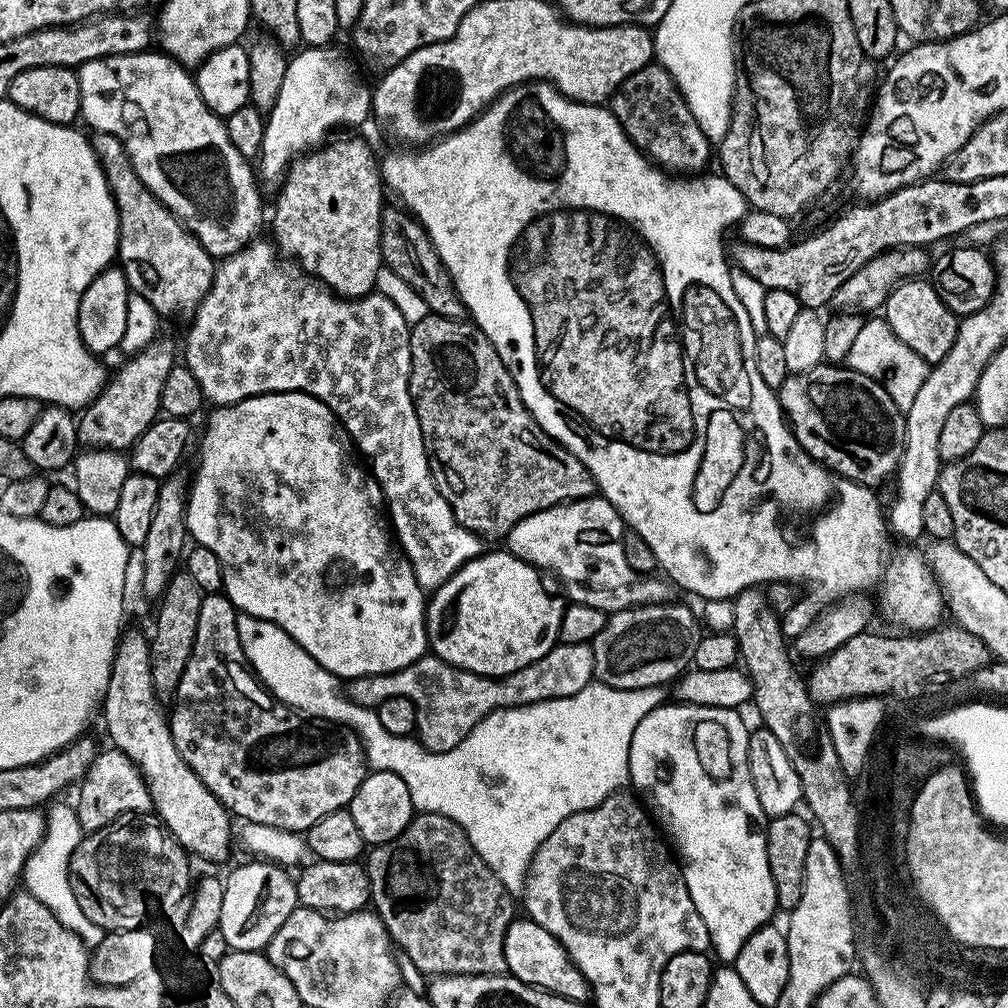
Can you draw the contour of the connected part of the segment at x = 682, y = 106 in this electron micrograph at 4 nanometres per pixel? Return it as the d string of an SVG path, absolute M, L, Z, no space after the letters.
M659 62L642 66L638 74L630 74L630 78L626 78L612 95L610 111L633 146L644 153L653 164L663 166L672 174L700 174L707 169L704 167L708 164L708 155L711 152L713 155L713 145L706 138L706 134L702 134L702 126L698 126L694 114L690 114L690 106L686 106L686 98L678 90L674 78Z

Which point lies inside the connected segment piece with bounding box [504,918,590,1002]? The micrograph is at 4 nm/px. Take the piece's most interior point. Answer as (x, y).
(533, 955)

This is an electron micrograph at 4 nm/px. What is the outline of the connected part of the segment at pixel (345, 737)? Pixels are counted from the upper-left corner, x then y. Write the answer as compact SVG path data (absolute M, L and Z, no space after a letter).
M223 594L205 595L202 610L198 610L198 630L194 634L192 653L174 693L176 705L170 708L170 727L174 746L178 746L178 754L182 754L182 758L191 766L194 774L198 774L201 782L223 802L224 807L233 817L241 816L239 819L244 822L258 822L262 826L278 826L282 830L304 834L307 833L310 826L314 826L314 822L318 822L318 818L331 812L347 809L348 803L354 798L354 794L358 790L358 786L362 786L365 776L370 771L368 756L364 753L364 744L352 729L331 722L300 724L301 713L297 709L281 702L269 689L268 693L256 681L257 673L246 663L246 649L241 646L238 638L237 615L235 606L228 601L227 596Z

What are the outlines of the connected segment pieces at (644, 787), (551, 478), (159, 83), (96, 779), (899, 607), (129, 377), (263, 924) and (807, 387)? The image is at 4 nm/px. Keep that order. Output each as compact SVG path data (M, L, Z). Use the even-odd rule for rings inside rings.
M661 703L654 711L648 712L634 730L628 759L630 784L654 813L663 835L670 841L682 865L686 890L690 890L690 898L694 898L694 910L698 910L698 914L702 914L702 922L706 922L708 943L714 949L714 956L716 948L715 959L734 962L742 946L746 946L748 939L771 921L768 919L772 911L778 908L768 857L766 817L762 802L758 802L758 790L754 790L754 782L750 778L750 728L744 725L740 712L735 708L668 703Z
M429 314L426 318L422 318L422 322L411 325L412 373L408 389L412 395L412 405L420 423L422 438L428 446L428 465L432 471L436 489L440 491L442 498L446 498L446 502L450 502L450 506L454 510L454 518L462 526L466 526L466 530L476 533L481 538L489 538L488 536L504 538L515 524L522 522L522 518L526 518L530 514L538 514L547 508L553 508L556 504L566 504L569 500L586 500L597 491L597 487L596 483L592 481L592 475L586 470L586 466L582 466L579 458L573 452L567 452L557 440L552 439L550 434L546 434L546 430L542 430L542 426L538 426L538 422L522 402L522 398L518 394L518 386L514 382L510 370L506 370L502 358L498 358L498 350L494 350L490 338L486 338L486 334L482 329L476 327L475 323L464 323L463 319L451 320Z
M145 50L122 54L121 56L107 56L106 58L98 58L94 62L86 62L80 65L78 69L80 78L80 116L82 120L89 124L89 129L117 136L122 142L122 146L126 150L126 154L130 158L130 162L134 166L140 181L180 219L186 231L194 234L194 238L198 238L198 242L202 242L202 246L212 257L233 256L235 252L242 250L247 244L251 244L253 240L261 235L260 223L263 220L265 223L266 220L266 208L264 212L264 204L260 201L261 189L258 187L257 173L254 171L253 165L252 168L248 165L251 164L249 157L238 154L238 150L234 150L234 142L230 142L230 134L226 134L224 120L217 113L211 112L206 106L204 99L200 97L200 91L196 85L193 73L185 68L184 65L172 59L171 56L165 56L163 51L152 51Z
M108 746L106 750L97 751L90 770L84 775L78 785L80 797L74 800L76 817L80 823L81 833L97 832L129 814L144 814L152 808L152 798L148 793L146 782L140 777L140 772L126 758L126 754L117 748Z
M919 551L900 552L884 568L884 585L880 588L880 608L884 611L884 616L892 624L897 624L897 629L907 630L912 634L927 632L929 628L937 627L941 623L940 611L945 611L944 593L940 591L939 584L932 574L932 569L928 566L928 561L924 559Z
M157 338L147 344L141 352L129 355L128 360L116 373L111 373L100 395L89 402L79 413L76 439L81 445L93 448L131 449L134 441L158 418L162 382L170 374L172 365L178 360L178 344L172 340Z
M248 862L233 870L224 880L222 894L222 918L218 931L226 938L233 952L259 952L278 934L282 922L298 906L296 881L279 864L271 862Z
M825 362L805 372L789 374L778 389L778 399L780 411L806 454L839 476L855 484L877 486L900 465L904 453L904 413L874 378L866 378L866 374L858 374L858 370L847 366Z

